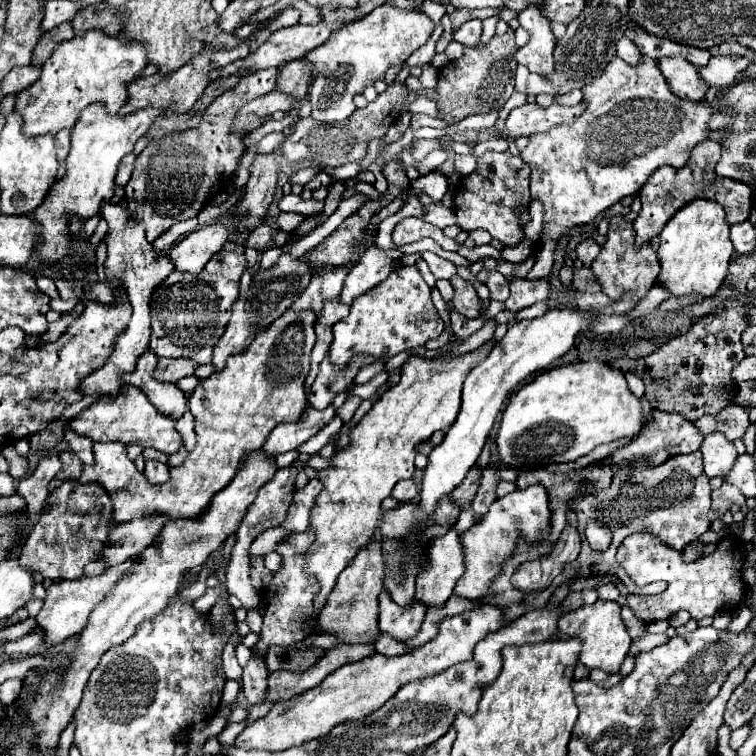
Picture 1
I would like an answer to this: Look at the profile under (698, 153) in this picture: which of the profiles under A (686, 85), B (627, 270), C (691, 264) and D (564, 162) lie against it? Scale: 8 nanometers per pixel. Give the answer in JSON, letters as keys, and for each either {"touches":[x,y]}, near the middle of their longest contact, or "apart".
{"A":"apart","B":{"touches":[635,236]},"C":{"touches":[693,200]},"D":{"touches":[672,165]}}

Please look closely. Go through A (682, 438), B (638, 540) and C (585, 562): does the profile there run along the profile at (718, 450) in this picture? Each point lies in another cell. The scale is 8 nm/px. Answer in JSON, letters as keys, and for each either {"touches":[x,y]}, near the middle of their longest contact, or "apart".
{"A":{"touches":[701,442]},"B":"apart","C":{"touches":[702,465]}}

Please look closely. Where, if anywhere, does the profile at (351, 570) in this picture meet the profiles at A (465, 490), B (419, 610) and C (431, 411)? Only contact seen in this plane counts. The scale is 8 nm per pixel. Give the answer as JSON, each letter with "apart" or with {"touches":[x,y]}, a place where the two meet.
{"A":"apart","B":{"touches":[378,610]},"C":{"touches":[343,569]}}

